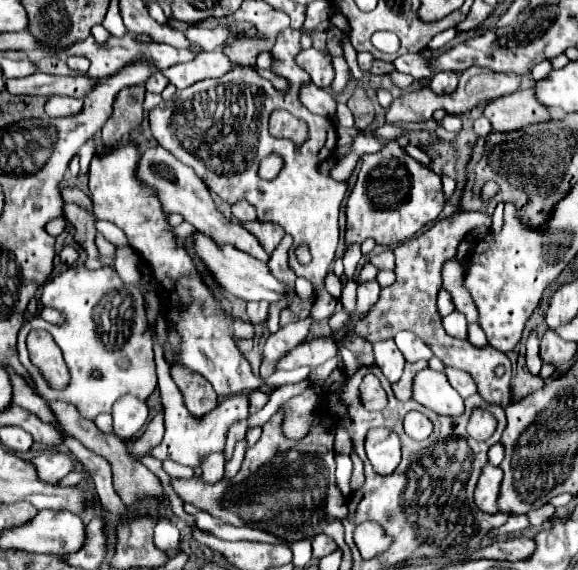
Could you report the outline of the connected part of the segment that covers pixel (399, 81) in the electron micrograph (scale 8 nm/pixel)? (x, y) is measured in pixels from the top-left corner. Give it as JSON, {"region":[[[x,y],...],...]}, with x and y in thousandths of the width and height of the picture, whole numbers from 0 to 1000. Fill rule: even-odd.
{"region":[[[680,121],[680,125],[673,125],[670,132],[676,135],[680,153],[687,153],[687,156],[704,156],[704,153],[711,153],[711,146],[715,146],[715,135],[697,132],[697,128],[687,128],[683,121]]]}

